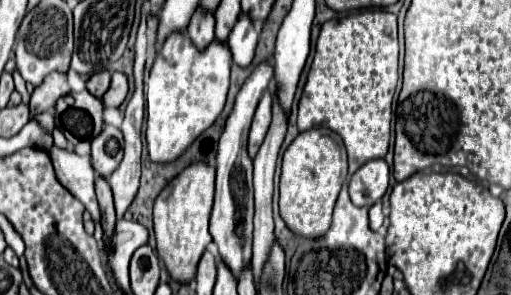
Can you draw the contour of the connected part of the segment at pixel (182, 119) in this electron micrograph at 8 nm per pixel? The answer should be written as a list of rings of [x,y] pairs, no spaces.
[[[174,33],[164,41],[146,85],[146,143],[150,161],[176,161],[198,135],[214,125],[226,103],[230,57],[228,45],[218,41],[208,45],[206,51],[198,51],[184,33]]]

